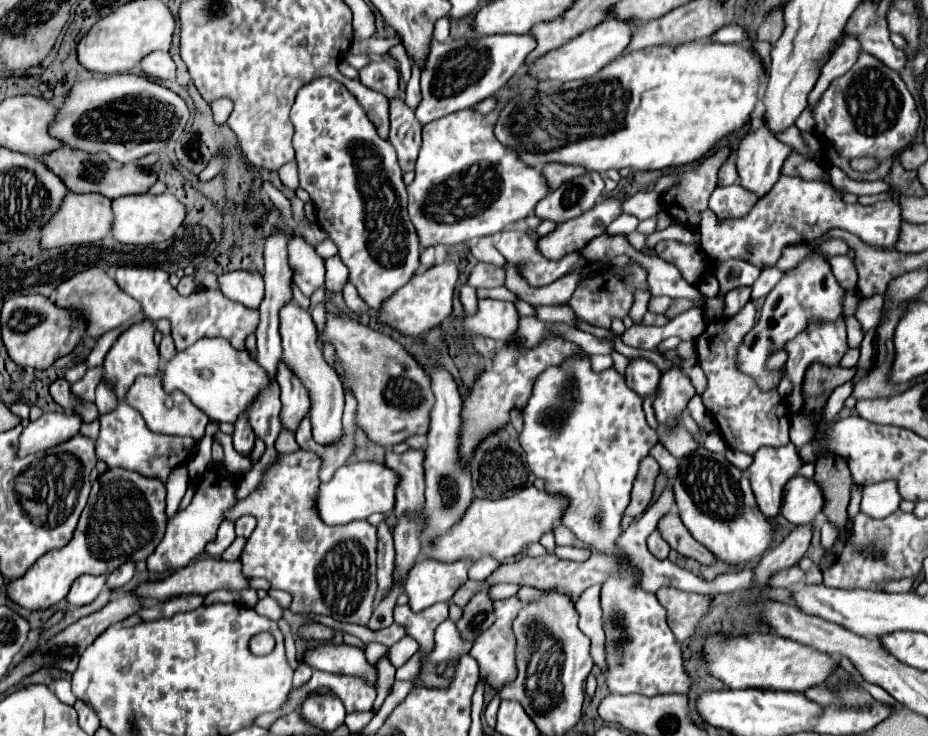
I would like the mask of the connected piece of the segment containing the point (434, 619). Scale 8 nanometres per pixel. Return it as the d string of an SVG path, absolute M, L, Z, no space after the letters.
M449 602L433 604L417 614L411 612L409 606L395 606L395 624L403 626L405 634L411 636L413 640L417 640L419 652L423 656L427 656L435 650L435 642L433 642L435 628L441 622L445 622L447 616L449 616Z

